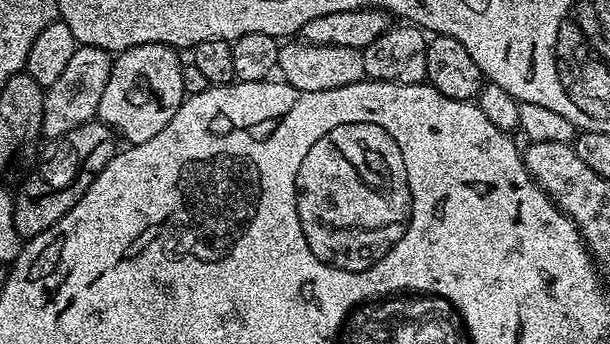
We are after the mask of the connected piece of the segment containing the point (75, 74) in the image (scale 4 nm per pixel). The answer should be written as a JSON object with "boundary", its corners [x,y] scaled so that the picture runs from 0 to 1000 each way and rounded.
{"boundary":[[[134,128],[125,137],[108,203],[102,203],[95,238],[89,238],[72,270],[69,320],[69,378],[80,410],[115,390],[128,366],[159,346],[161,297],[167,297],[167,270],[174,238],[180,238],[185,154],[167,145],[156,128]]]}

